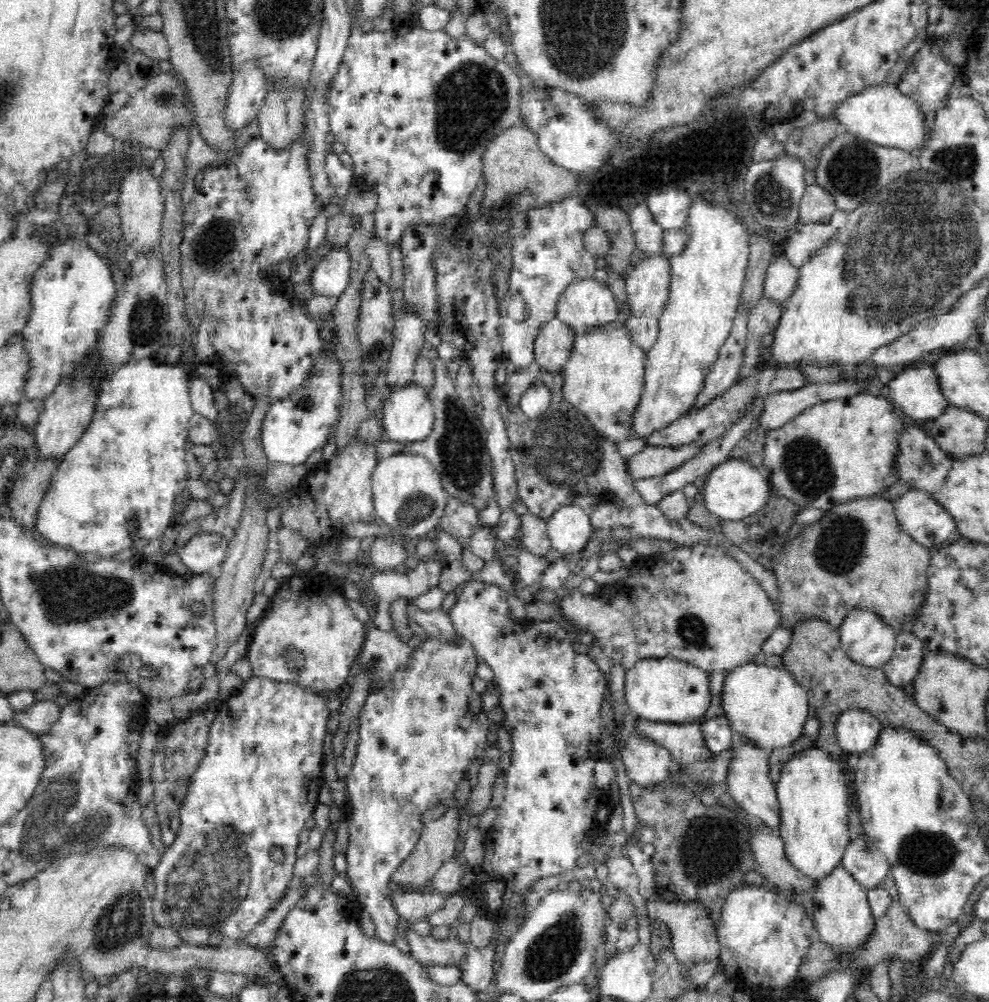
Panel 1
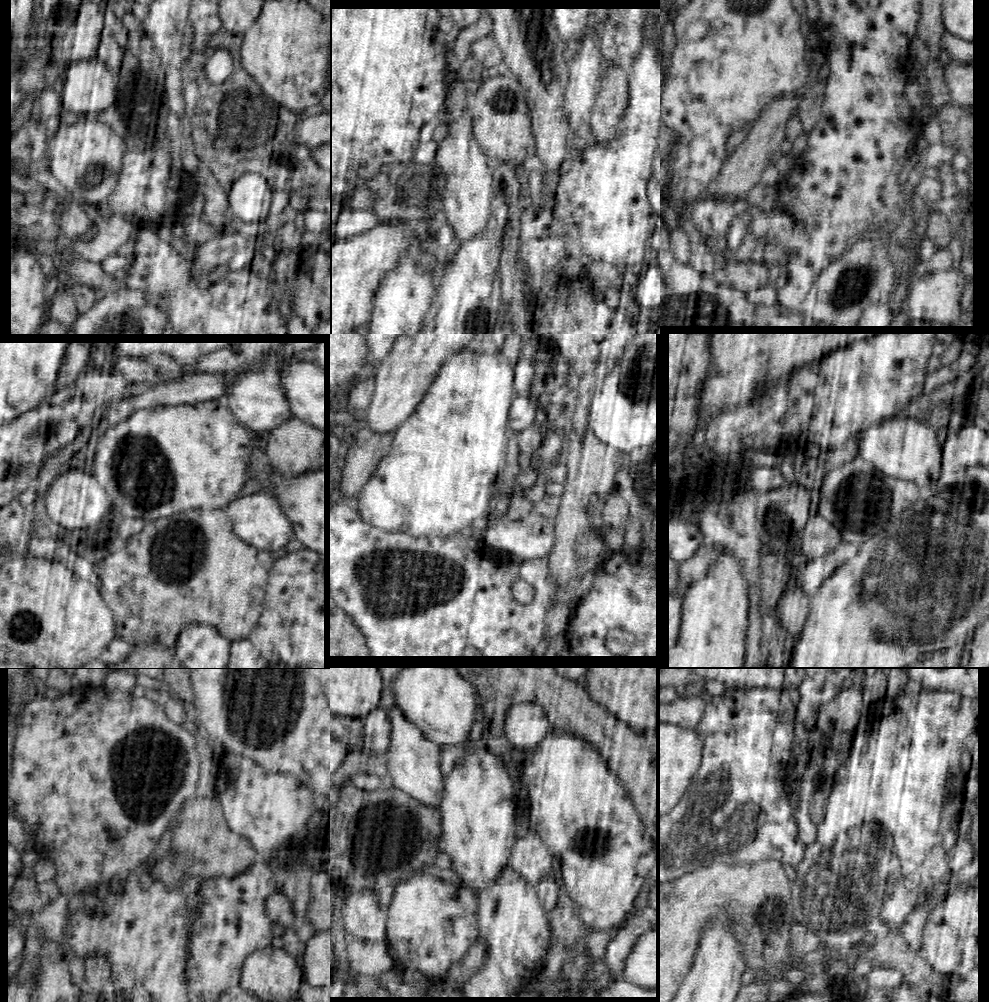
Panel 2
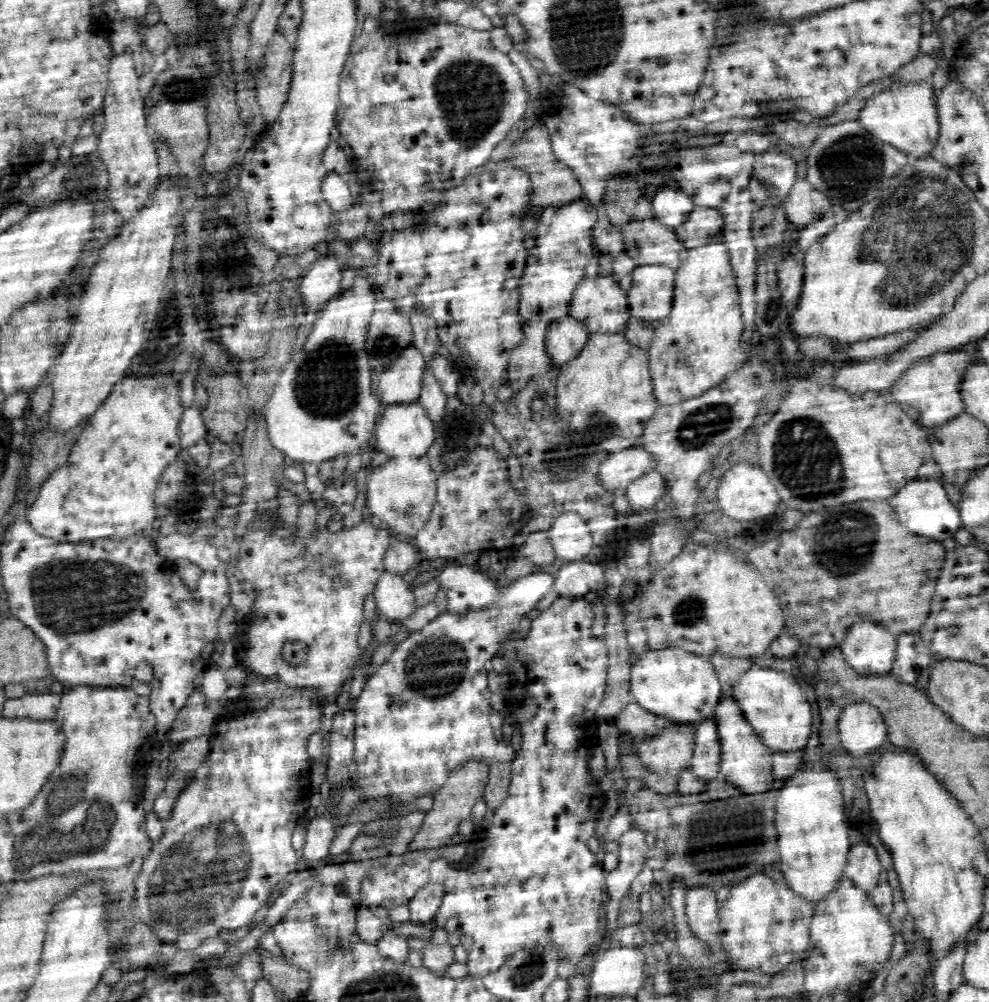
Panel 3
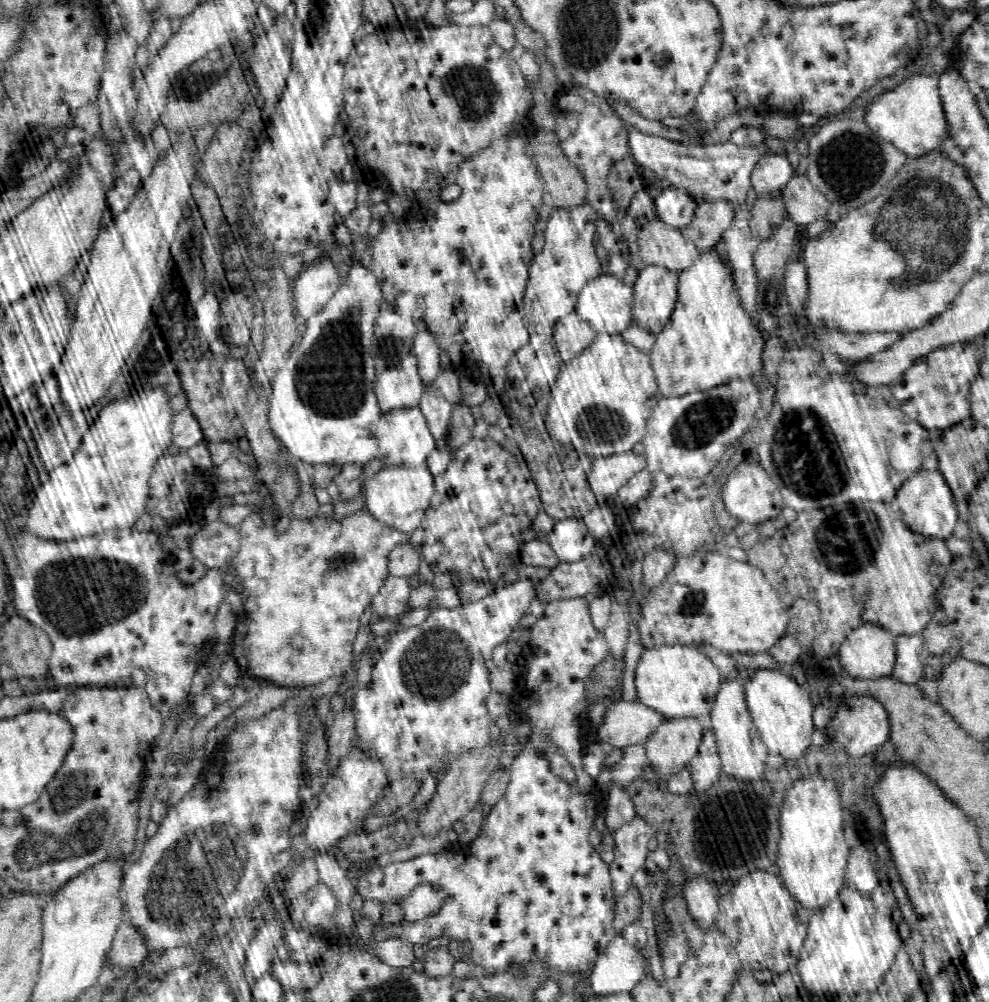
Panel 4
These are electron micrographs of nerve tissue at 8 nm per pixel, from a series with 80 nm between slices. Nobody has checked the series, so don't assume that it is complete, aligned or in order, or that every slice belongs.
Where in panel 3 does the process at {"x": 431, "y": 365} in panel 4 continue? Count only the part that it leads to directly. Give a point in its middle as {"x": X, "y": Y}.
{"x": 425, "y": 332}

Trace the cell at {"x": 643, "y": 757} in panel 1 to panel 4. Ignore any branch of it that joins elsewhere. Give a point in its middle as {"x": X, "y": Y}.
{"x": 675, "y": 745}

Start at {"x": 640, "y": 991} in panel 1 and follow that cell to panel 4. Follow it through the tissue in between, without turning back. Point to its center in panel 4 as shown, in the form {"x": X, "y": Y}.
{"x": 618, "y": 970}

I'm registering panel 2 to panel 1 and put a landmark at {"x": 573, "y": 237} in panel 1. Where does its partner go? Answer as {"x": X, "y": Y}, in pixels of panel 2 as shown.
{"x": 251, "y": 905}

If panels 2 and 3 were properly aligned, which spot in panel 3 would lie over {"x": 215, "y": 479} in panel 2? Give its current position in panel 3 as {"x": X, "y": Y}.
{"x": 880, "y": 470}

